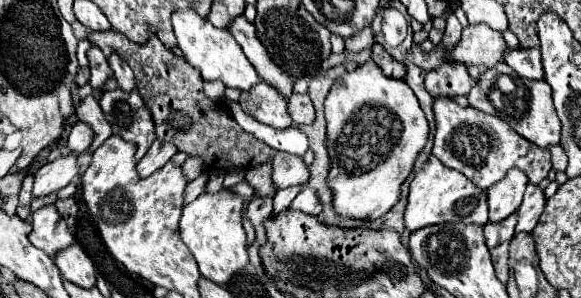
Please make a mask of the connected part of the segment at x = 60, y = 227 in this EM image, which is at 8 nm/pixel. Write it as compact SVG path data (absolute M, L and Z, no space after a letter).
M55 205L37 209L31 215L31 225L33 225L33 231L29 235L29 241L37 249L45 251L49 257L55 257L61 249L73 243L73 233L67 227L67 223L63 223Z

